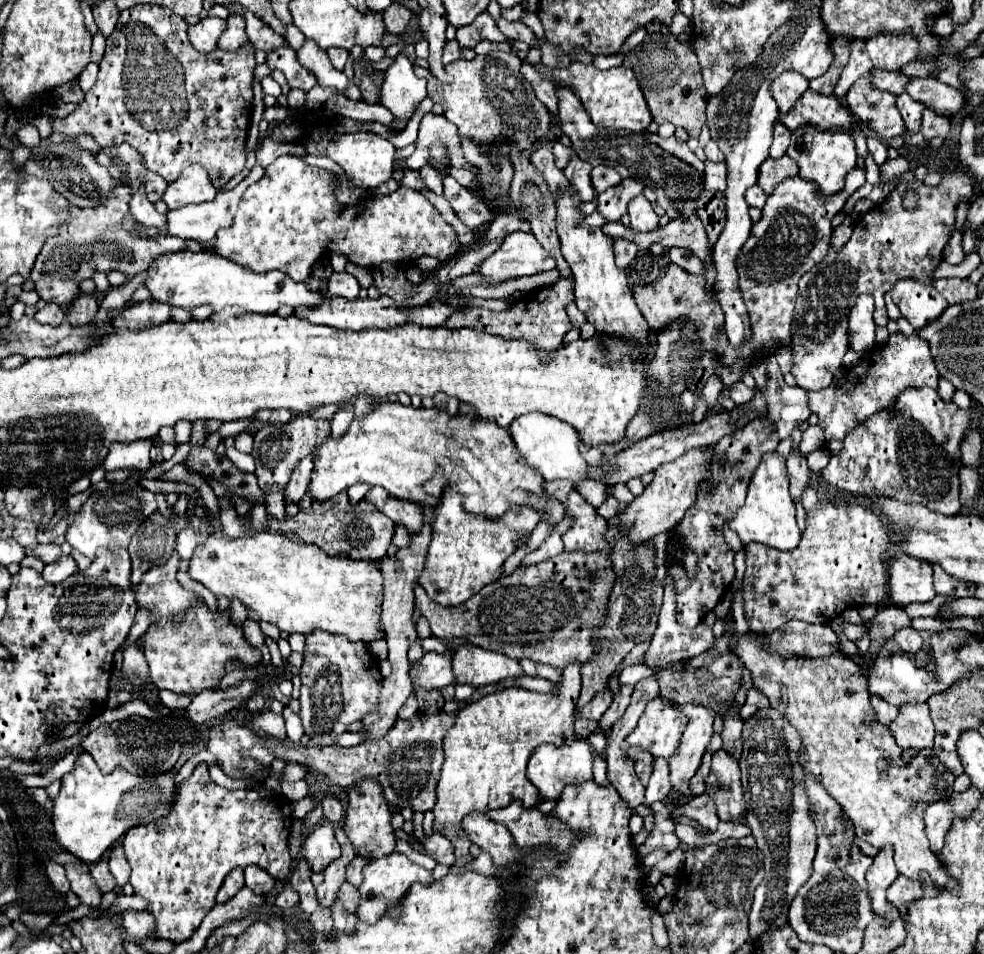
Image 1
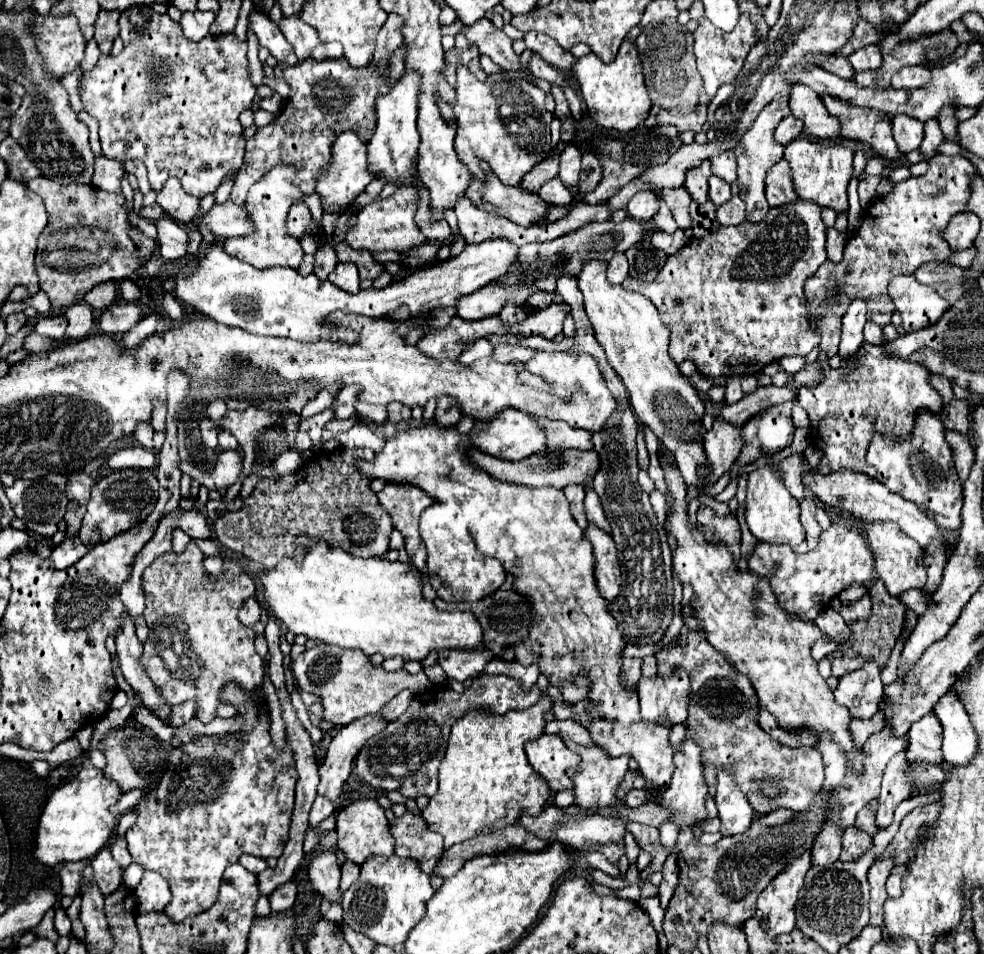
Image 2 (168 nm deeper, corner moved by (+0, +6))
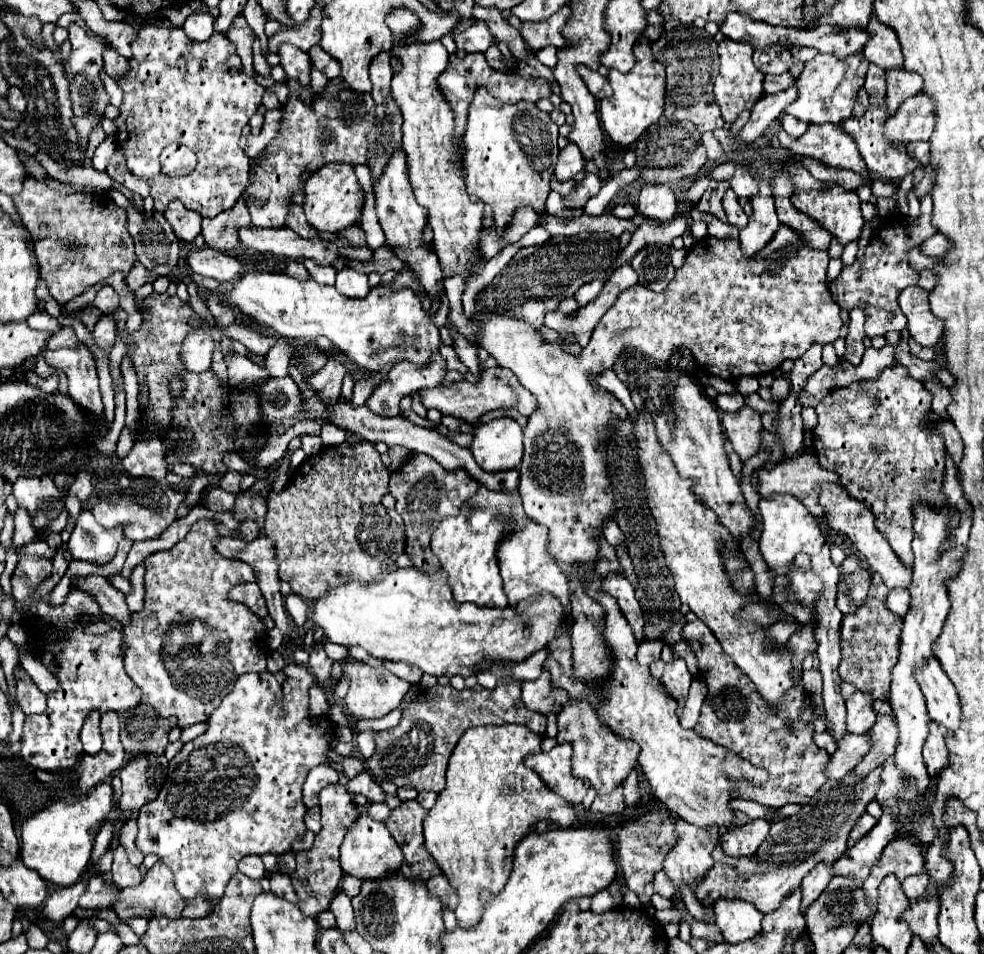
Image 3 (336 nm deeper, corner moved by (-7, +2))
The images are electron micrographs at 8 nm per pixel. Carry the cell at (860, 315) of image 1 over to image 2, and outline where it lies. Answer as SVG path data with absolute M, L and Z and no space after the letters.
M854 300L842 320L842 340L840 340L840 350L838 350L842 358L848 358L862 346L864 324L866 324L866 302Z

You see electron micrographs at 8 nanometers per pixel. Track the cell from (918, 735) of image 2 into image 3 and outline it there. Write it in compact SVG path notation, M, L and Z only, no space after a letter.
M931 722L929 724L929 736L925 740L923 746L923 758L929 770L929 776L935 780L935 776L939 776L939 772L947 766L947 746L945 746L945 736L949 734L947 728L943 728L941 724Z

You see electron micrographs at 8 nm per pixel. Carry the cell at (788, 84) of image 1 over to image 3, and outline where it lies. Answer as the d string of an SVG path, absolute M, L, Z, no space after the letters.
M811 124L809 130L799 138L789 136L779 127L777 137L781 146L789 148L795 154L813 156L815 160L827 166L853 170L863 176L863 182L867 186L871 186L873 182L871 174L867 172L867 166L863 164L855 140L847 132L841 132L837 124Z

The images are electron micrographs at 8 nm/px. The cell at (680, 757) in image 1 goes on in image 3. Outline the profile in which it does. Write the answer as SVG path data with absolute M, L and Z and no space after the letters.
M677 820L675 830L677 830L677 836L679 836L679 842L677 842L677 846L671 848L671 852L667 854L667 858L665 858L665 862L663 862L663 870L665 870L665 874L669 876L671 884L675 886L673 902L683 902L681 886L689 886L689 888L693 890L695 886L699 886L699 884L703 882L703 876L705 876L707 870L711 870L711 866L715 864L711 852L713 852L713 848L715 848L717 842L719 842L719 834L717 834L717 828L697 828L697 826L687 824L685 820Z

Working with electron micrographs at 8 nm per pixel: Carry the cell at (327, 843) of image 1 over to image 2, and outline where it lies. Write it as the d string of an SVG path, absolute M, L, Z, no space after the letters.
M318 852L308 866L308 878L312 882L312 888L324 898L340 898L340 866L334 852Z

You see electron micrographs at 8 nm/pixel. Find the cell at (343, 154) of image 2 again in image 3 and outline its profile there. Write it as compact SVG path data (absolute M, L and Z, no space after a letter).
M331 162L317 170L315 176L307 180L303 186L305 200L303 200L303 212L307 216L307 222L313 224L315 230L329 230L331 234L337 234L345 228L349 228L359 216L363 206L363 190L359 188L359 180L353 172L351 164L345 162Z

